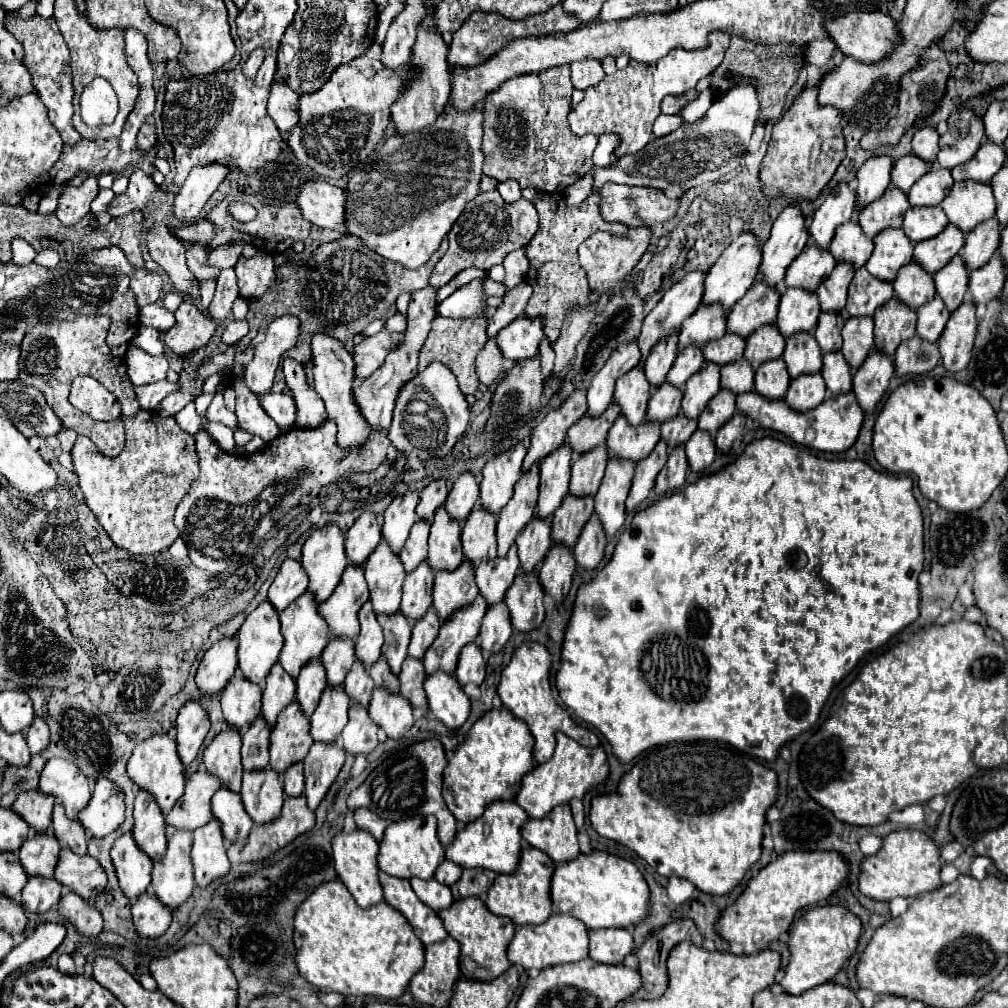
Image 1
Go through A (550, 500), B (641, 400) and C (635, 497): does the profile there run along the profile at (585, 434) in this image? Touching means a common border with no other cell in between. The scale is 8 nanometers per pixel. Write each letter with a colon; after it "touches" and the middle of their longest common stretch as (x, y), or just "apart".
A: touches (571, 447)
B: touches (618, 404)
C: apart

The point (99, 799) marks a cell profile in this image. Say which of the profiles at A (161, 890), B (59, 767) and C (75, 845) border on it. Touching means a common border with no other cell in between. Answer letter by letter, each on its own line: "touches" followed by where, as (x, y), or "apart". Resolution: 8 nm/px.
A: apart
B: touches (84, 806)
C: touches (83, 826)

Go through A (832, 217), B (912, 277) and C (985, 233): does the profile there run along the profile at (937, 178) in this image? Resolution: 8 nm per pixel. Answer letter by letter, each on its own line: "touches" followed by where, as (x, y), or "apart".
A: apart
B: apart
C: apart

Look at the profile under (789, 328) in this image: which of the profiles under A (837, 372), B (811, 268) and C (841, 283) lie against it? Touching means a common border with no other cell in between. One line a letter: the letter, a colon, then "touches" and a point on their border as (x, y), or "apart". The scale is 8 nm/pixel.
A: apart
B: touches (800, 287)
C: touches (818, 300)

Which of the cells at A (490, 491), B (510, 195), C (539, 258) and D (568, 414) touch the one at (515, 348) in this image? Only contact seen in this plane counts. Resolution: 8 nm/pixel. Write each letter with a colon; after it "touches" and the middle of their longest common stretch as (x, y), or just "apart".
A: apart
B: apart
C: touches (535, 318)
D: apart

